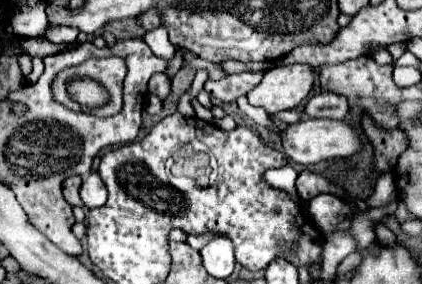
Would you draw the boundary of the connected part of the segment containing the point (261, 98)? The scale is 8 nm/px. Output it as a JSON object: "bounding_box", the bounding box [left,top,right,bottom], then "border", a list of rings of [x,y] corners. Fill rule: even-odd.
{"bounding_box":[247,64,315,114],"border":[[[309,64],[273,66],[261,78],[261,82],[247,92],[247,100],[253,106],[261,106],[267,114],[281,110],[293,110],[311,92],[315,70]]]}

